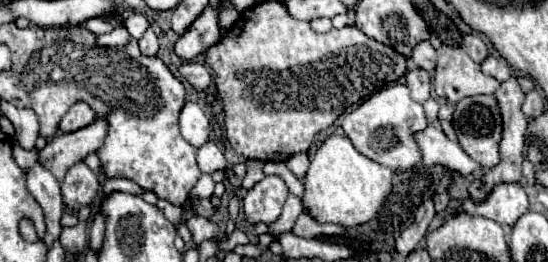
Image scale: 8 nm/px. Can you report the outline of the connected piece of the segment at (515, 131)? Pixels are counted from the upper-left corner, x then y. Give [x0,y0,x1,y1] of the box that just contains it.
[469,89,527,199]

